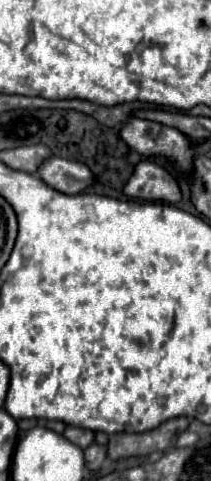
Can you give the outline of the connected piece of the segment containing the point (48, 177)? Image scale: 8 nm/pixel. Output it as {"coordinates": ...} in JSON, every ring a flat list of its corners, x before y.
{"coordinates":[[63,157,43,161,43,165,39,167,39,177,55,191,61,191,65,195,77,195,87,187,93,187,95,183,95,175,85,163,69,161]]}

